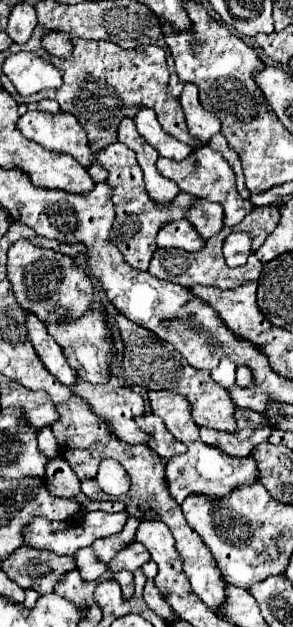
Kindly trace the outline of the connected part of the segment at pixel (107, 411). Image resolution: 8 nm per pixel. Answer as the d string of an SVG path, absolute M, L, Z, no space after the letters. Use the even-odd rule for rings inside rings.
M110 375L110 379L108 379L106 383L100 383L100 385L88 383L88 381L76 377L74 385L70 385L68 389L70 389L74 395L78 395L78 397L90 407L90 411L92 411L94 415L98 415L98 417L104 419L104 423L108 425L110 433L112 433L116 439L120 439L120 441L124 441L124 443L128 443L128 445L148 445L150 433L144 433L144 431L136 425L136 417L142 417L142 415L144 415L144 399L142 399L140 393L124 387L122 381L120 381L116 375Z

